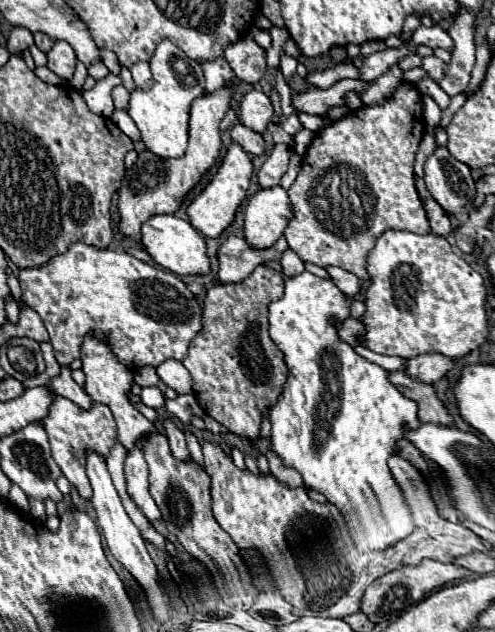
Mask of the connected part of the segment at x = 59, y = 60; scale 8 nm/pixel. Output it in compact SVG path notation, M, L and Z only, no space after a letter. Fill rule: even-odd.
M56 41L48 53L48 69L62 79L72 79L76 69L76 53L66 41Z

